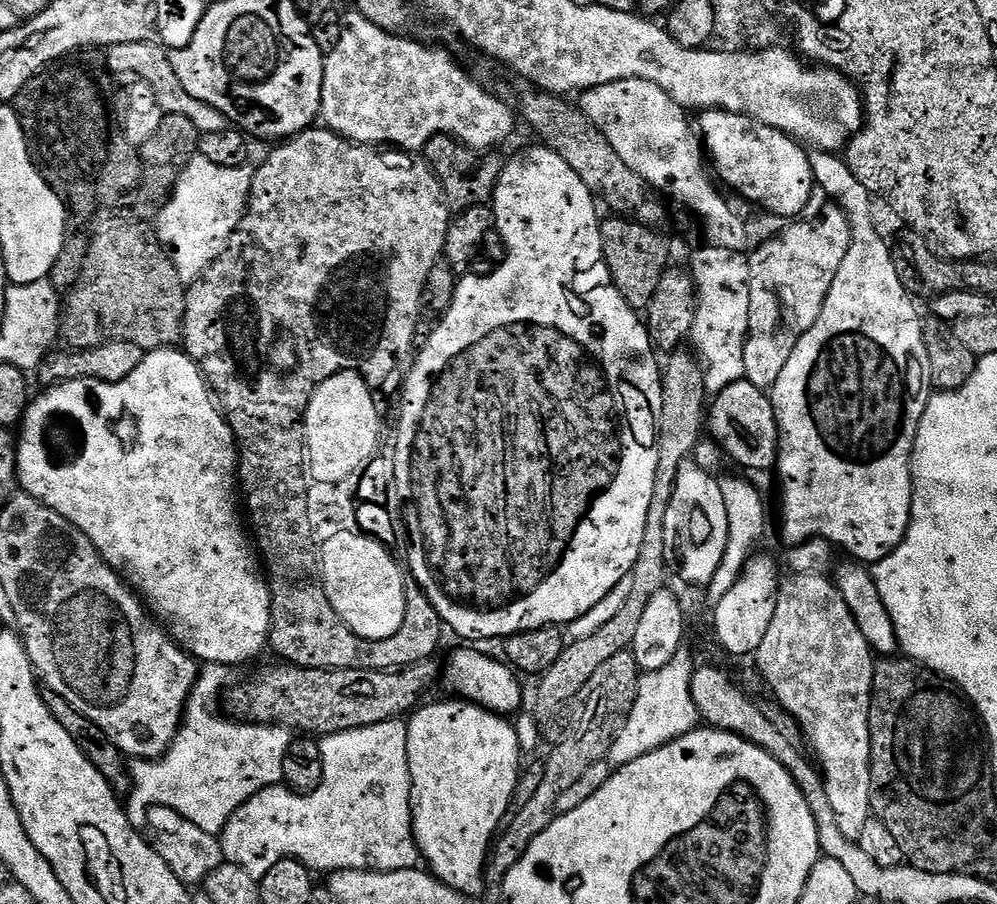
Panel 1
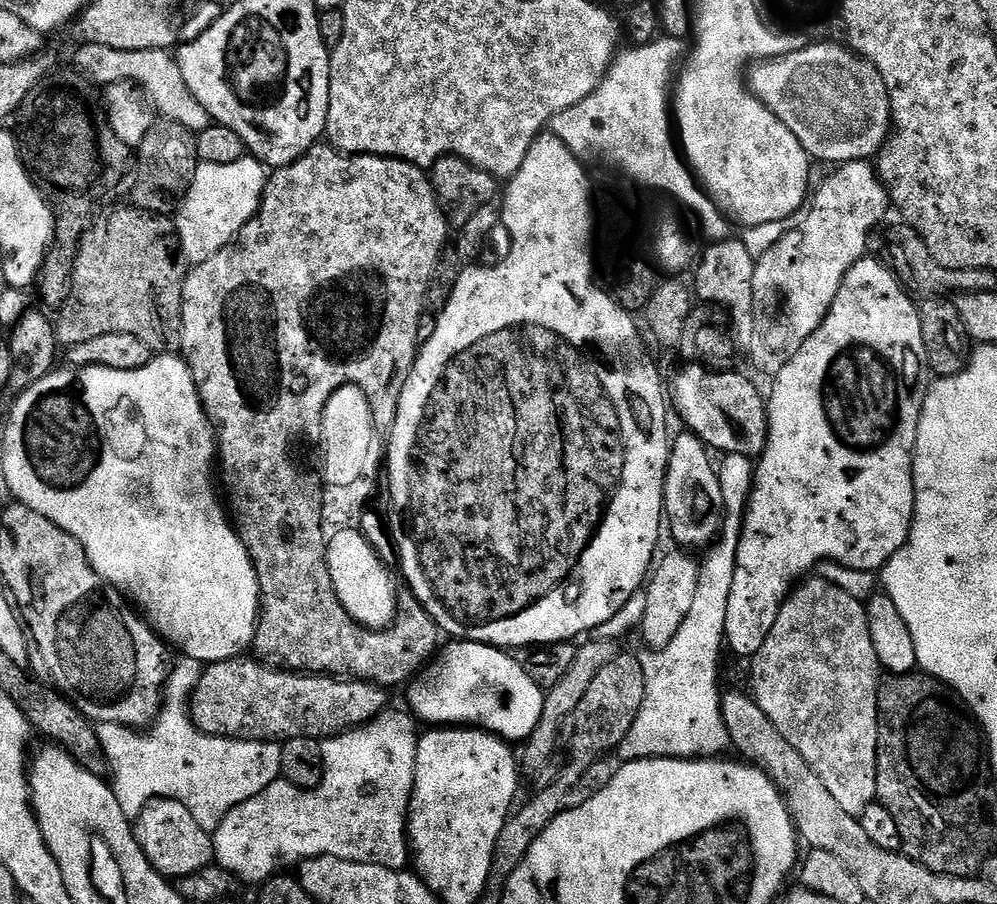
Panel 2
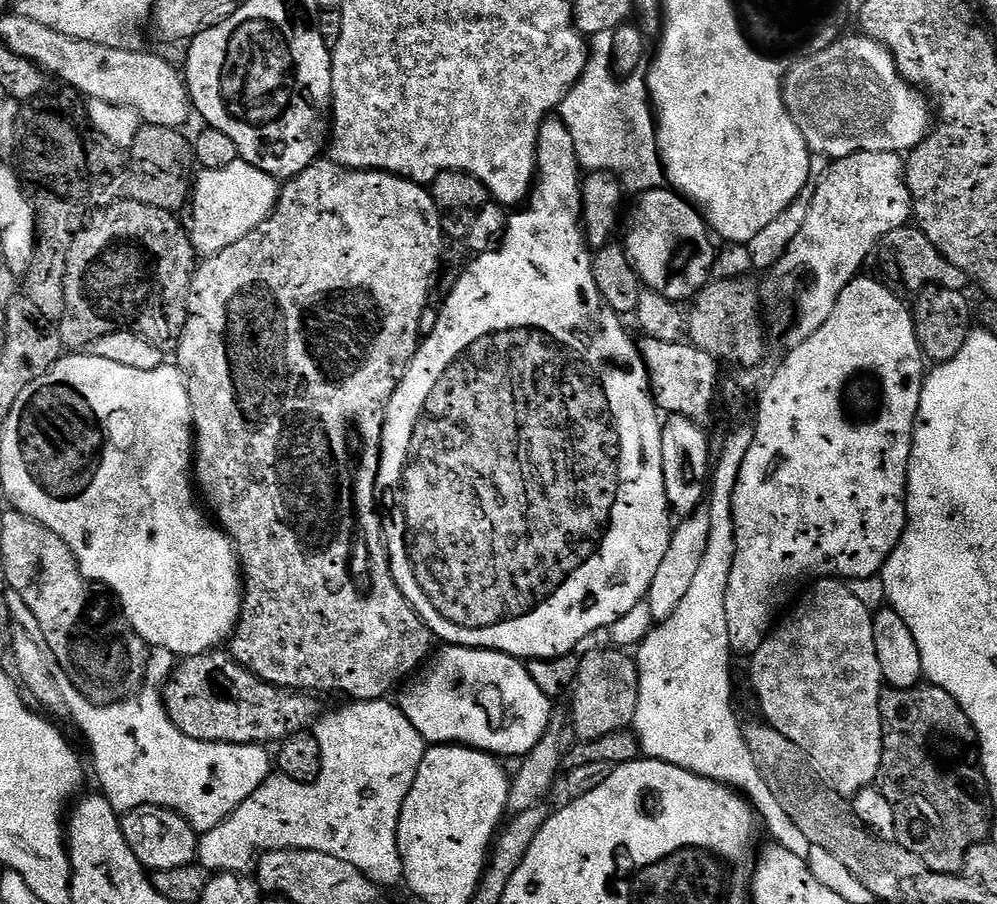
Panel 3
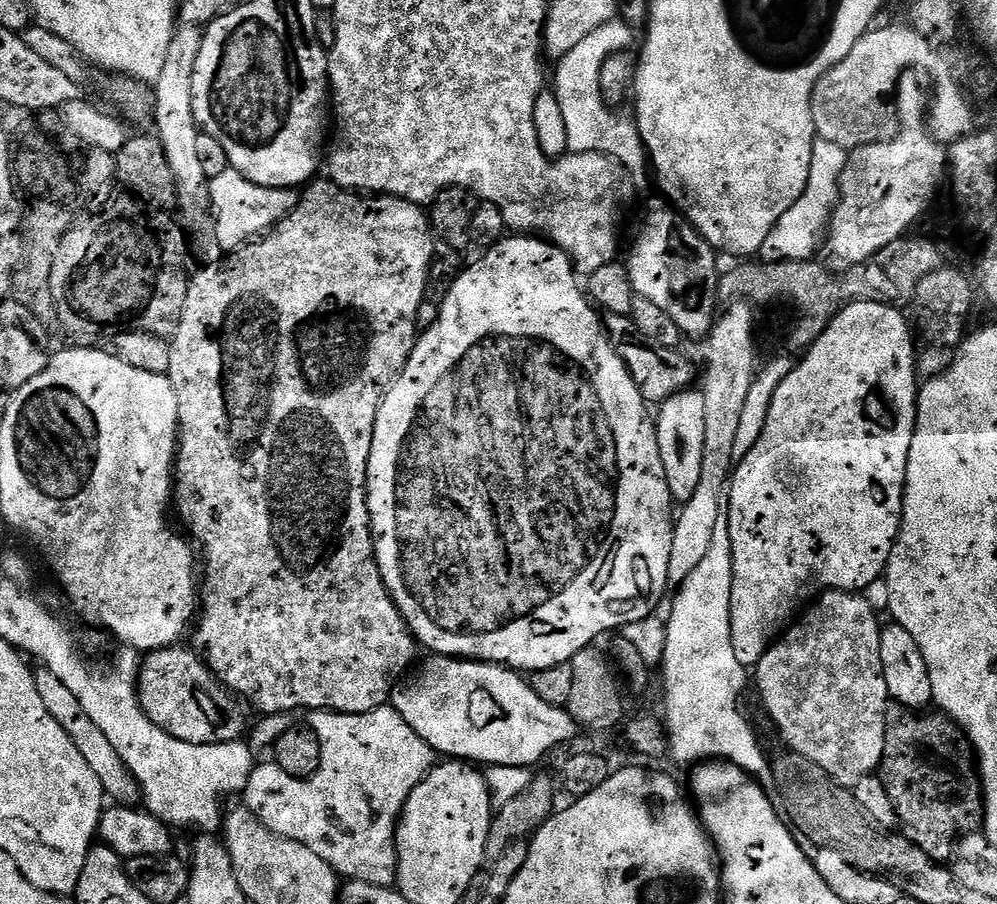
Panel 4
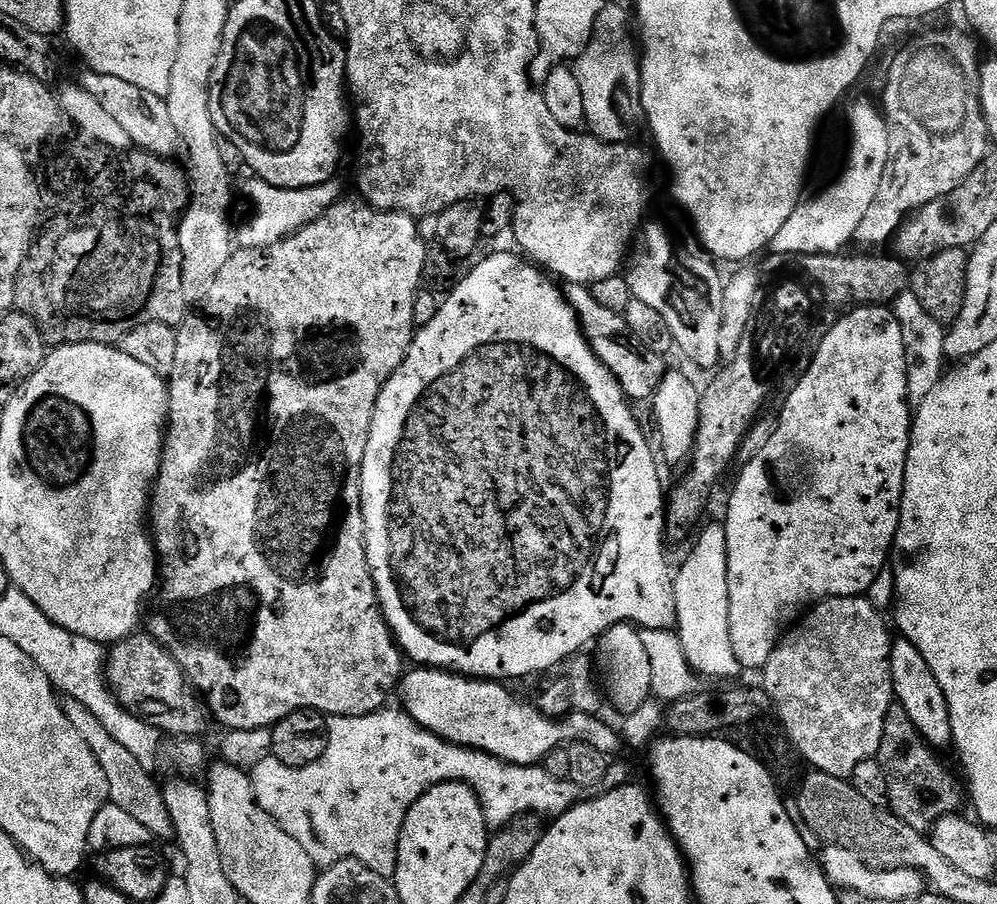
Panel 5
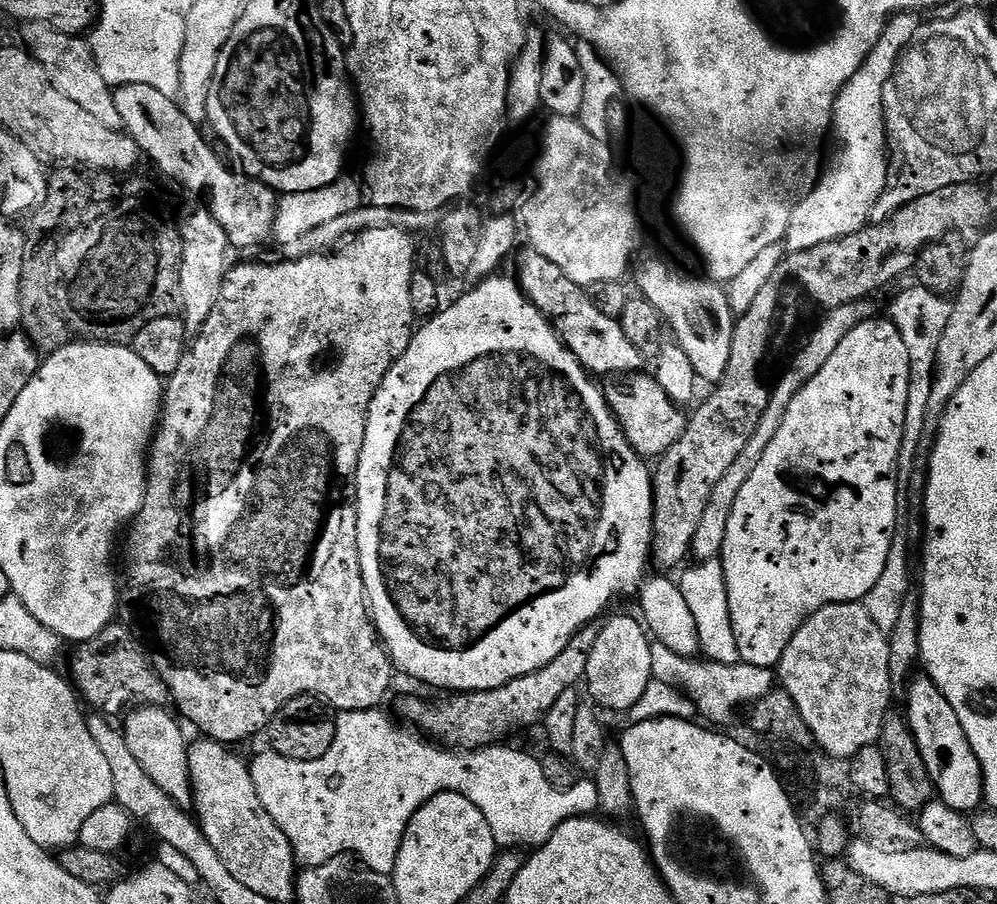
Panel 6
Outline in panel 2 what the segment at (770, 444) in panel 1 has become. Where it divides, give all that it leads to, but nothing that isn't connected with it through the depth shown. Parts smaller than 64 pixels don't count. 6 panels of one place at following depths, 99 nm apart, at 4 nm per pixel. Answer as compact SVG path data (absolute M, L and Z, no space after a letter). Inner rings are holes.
M688 362L685 368L670 380L670 404L680 415L683 427L704 443L709 449L717 448L720 454L742 454L758 458L764 453L768 441L768 406L765 397L740 372L707 372L700 362Z

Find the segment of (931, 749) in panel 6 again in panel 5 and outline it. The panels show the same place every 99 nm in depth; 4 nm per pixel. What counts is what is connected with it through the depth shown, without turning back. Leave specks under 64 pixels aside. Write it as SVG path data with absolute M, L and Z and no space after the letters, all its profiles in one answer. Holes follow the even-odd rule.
M903 638L893 639L890 674L895 703L902 705L906 710L918 734L922 734L922 738L932 748L944 750L944 747L949 747L952 744L950 706L946 702L946 694L942 694L942 686L938 686L938 678L934 678L926 658L922 658L922 653L919 652L918 646L914 646L914 642Z

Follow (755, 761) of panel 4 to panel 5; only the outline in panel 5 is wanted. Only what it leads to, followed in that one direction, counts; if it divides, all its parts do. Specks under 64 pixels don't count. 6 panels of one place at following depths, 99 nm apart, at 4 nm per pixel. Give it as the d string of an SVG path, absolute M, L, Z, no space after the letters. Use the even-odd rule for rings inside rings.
M720 522L710 525L704 533L702 532L695 537L696 545L692 548L692 554L685 558L680 573L677 571L674 576L674 628L693 672L704 678L717 676L720 680L728 680L731 676L741 675L742 672L738 658L734 658L734 646L730 646L730 602L726 578L728 532Z

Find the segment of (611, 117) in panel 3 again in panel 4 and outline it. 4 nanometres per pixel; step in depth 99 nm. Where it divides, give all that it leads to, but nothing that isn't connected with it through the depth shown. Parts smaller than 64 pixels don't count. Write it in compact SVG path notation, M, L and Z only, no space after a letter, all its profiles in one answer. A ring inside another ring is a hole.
M619 18L598 26L580 44L557 61L558 68L552 88L562 109L562 118L565 119L569 151L574 154L601 153L603 156L612 156L631 173L633 179L640 180L645 176L646 170L648 171L647 149L640 128L635 118L608 116L608 112L602 110L600 106L598 94L598 68L602 64L602 58L608 52L622 48L632 39L633 29Z

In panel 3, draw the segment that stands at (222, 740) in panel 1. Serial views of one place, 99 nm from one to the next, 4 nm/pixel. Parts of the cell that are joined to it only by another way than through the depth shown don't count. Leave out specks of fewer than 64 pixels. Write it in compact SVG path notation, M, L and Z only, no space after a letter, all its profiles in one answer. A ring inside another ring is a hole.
M151 649L148 657L148 669L144 671L144 682L128 697L116 704L95 704L82 693L72 690L66 696L66 708L76 715L88 744L92 747L92 760L96 763L96 780L100 783L99 791L110 802L110 806L118 814L134 810L138 806L153 804L159 808L174 810L196 833L203 834L214 830L228 817L235 808L258 786L268 779L274 764L268 761L267 747L258 744L215 744L202 742L198 738L190 738L170 722L168 712L164 709L164 693L162 691L172 671L176 669L178 657L170 650Z

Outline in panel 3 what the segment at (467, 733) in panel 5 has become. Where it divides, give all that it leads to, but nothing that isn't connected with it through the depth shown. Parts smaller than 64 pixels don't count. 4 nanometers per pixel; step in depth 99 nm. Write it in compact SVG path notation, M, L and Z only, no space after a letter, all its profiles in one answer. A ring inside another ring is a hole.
M444 646L441 647L441 649L440 653L438 653L439 651L435 653L435 656L437 655L436 661L434 661L434 656L431 663L421 667L419 671L407 681L406 687L408 687L408 689L405 690L404 697L398 700L398 707L404 711L406 718L410 718L410 726L414 726L414 730L418 730L418 734L422 734L424 741L432 746L437 744L462 744L465 748L477 748L480 752L490 752L497 758L523 758L528 755L530 750L534 750L534 746L550 731L551 724L548 723L552 720L552 706L554 706L554 704L553 701L534 684L534 679L532 679L528 673L527 663L521 662L517 657L508 656L504 652L492 652L488 648Z

